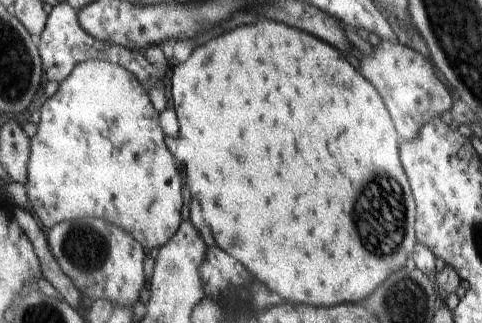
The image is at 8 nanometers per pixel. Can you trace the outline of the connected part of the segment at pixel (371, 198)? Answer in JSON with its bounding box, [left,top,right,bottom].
[171,20,417,307]

